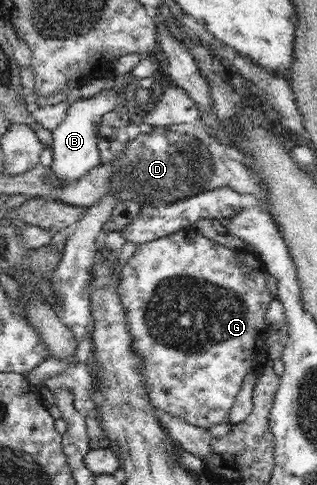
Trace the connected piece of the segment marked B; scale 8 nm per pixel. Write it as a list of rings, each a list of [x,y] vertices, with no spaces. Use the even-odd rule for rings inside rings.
[[[111,90],[103,91],[93,98],[79,98],[72,102],[65,121],[52,131],[53,161],[49,167],[47,186],[51,186],[53,192],[62,192],[65,186],[79,181],[86,173],[99,166],[99,151],[96,147],[98,136],[95,136],[93,125],[114,108],[117,108],[117,98]]]

